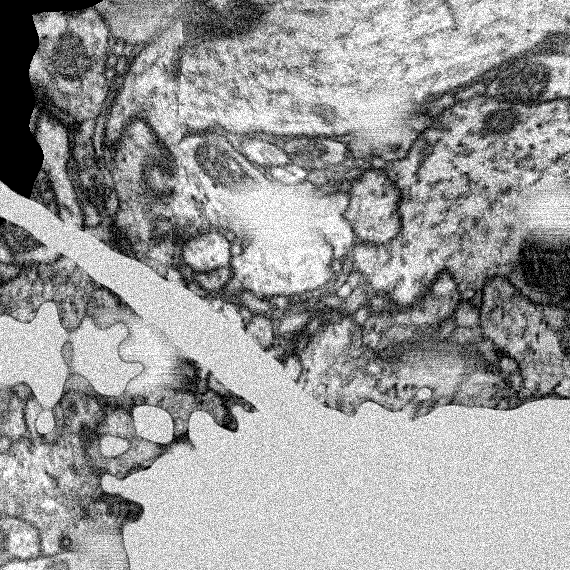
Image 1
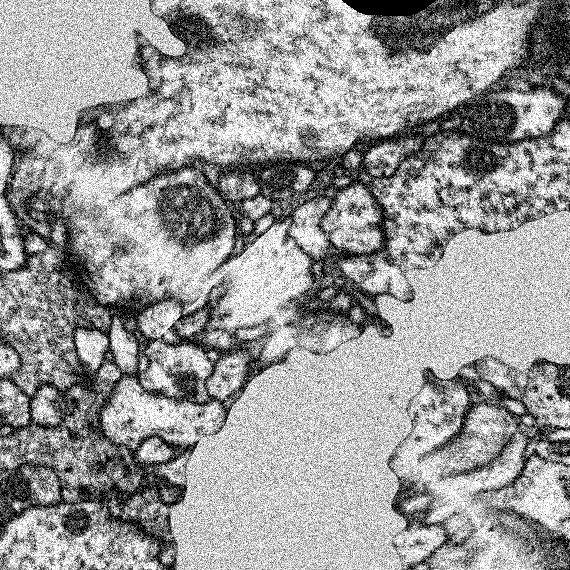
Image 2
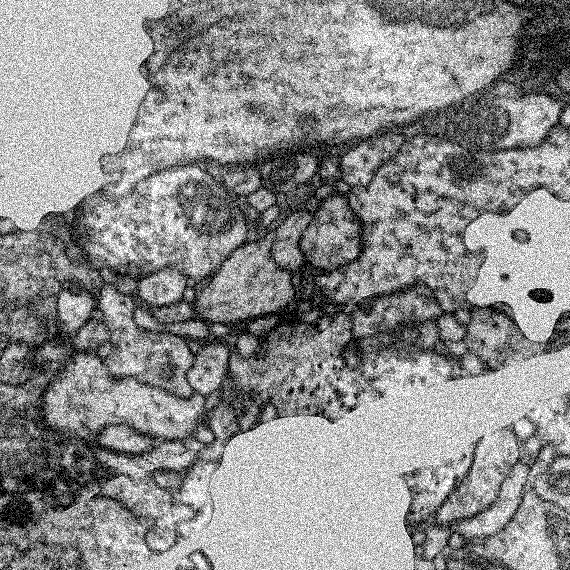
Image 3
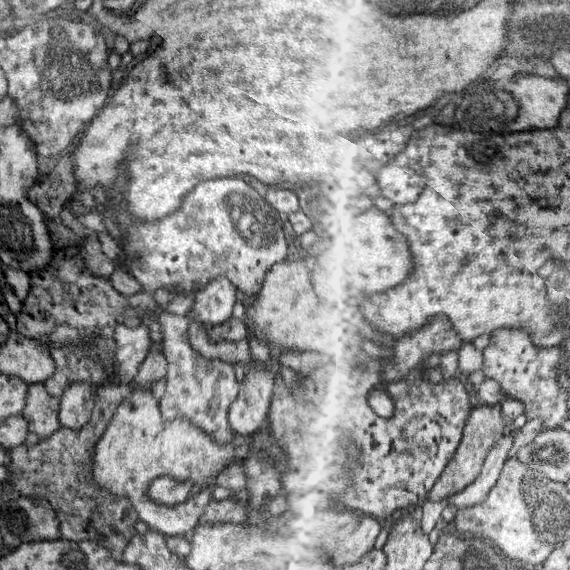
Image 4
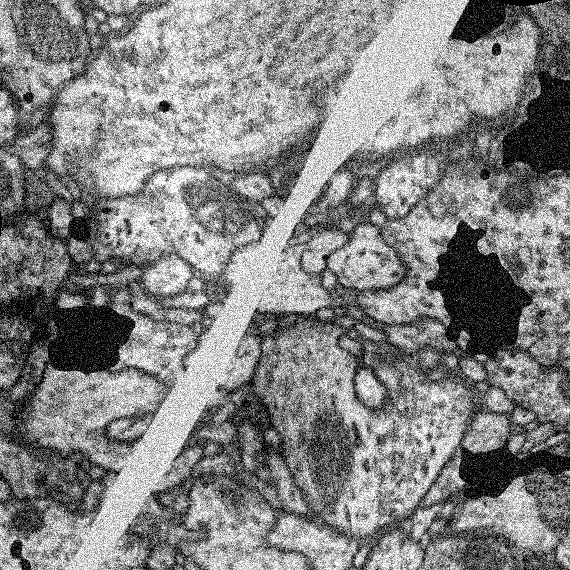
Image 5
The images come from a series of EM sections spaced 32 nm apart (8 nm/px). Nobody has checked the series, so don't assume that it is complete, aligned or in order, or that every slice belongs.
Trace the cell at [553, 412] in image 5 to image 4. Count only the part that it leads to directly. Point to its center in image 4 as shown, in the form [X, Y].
[551, 384]

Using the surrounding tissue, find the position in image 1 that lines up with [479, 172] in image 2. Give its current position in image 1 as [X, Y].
[498, 132]

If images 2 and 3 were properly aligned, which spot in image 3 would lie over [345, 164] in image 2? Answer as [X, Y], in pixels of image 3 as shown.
[322, 173]

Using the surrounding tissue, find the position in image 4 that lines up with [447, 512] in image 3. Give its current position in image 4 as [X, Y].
[439, 488]

